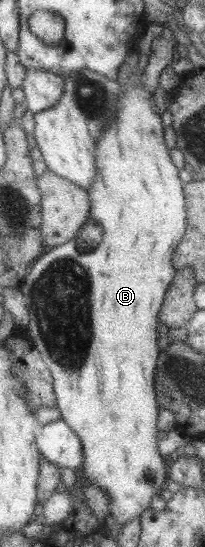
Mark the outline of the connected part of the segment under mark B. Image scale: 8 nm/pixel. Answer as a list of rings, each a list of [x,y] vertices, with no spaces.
[[[141,78],[137,81],[127,81],[121,87],[121,97],[119,97],[119,107],[115,111],[115,117],[103,127],[103,131],[97,137],[95,143],[95,153],[93,153],[94,175],[87,194],[90,200],[88,220],[75,233],[75,236],[60,244],[59,246],[44,249],[43,253],[28,267],[27,274],[19,284],[19,289],[23,293],[25,306],[30,314],[30,322],[27,322],[25,330],[29,332],[31,344],[34,352],[39,354],[42,362],[49,370],[52,377],[54,396],[56,397],[56,407],[60,413],[60,419],[67,423],[67,426],[75,432],[81,442],[83,452],[83,462],[78,477],[86,485],[98,486],[106,490],[110,497],[109,516],[120,525],[137,520],[147,509],[150,509],[150,502],[154,496],[159,495],[159,491],[165,488],[167,482],[167,464],[169,460],[158,454],[156,419],[158,416],[157,400],[155,400],[155,390],[153,390],[153,375],[155,374],[155,364],[159,348],[156,343],[155,328],[157,328],[157,313],[161,308],[165,292],[171,279],[176,273],[176,268],[172,265],[172,256],[185,232],[185,198],[182,191],[184,182],[179,179],[178,169],[172,164],[169,150],[165,147],[163,140],[163,126],[161,117],[153,107],[151,101],[151,91],[143,89]]]

